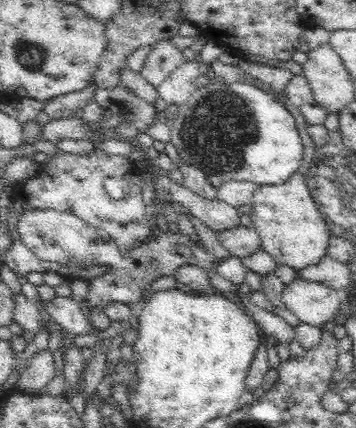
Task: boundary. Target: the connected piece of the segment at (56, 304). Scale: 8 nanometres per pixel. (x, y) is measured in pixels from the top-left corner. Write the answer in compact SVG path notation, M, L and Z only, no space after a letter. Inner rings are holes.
M56 296L46 304L46 309L54 323L73 336L91 333L94 328L87 314L70 297Z

